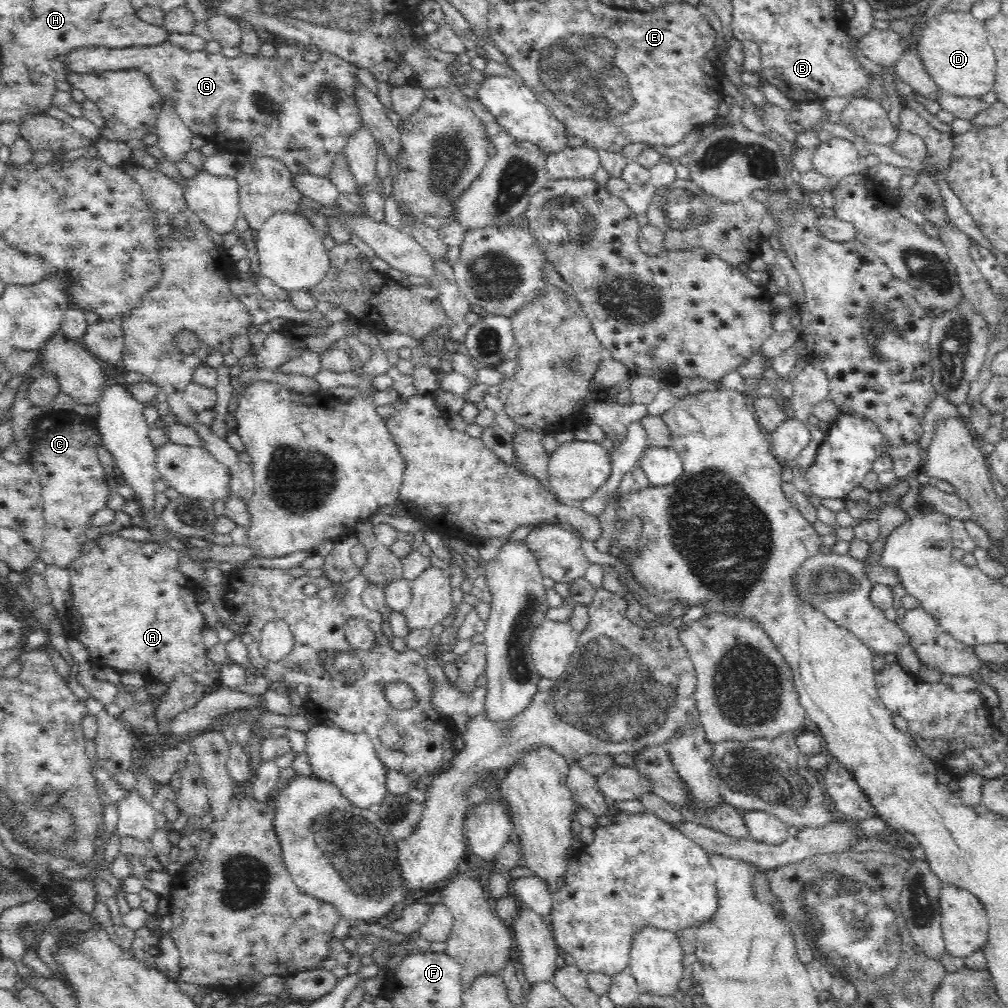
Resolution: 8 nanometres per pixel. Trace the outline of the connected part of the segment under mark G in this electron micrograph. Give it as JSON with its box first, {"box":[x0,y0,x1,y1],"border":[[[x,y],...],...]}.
{"box":[66,41,362,177],"border":[[[169,41],[162,42],[161,44],[158,44],[156,46],[136,46],[136,47],[129,47],[129,48],[120,48],[120,49],[114,49],[114,48],[107,48],[107,47],[102,47],[102,46],[86,46],[86,47],[81,47],[78,49],[75,49],[72,53],[68,54],[68,58],[66,58],[66,64],[68,65],[68,68],[71,70],[73,73],[80,73],[80,74],[90,74],[90,72],[104,72],[104,70],[130,70],[130,68],[135,68],[136,70],[141,70],[142,72],[145,72],[153,82],[153,85],[155,86],[155,89],[161,94],[161,97],[164,99],[166,98],[173,98],[175,100],[175,107],[176,107],[176,112],[178,113],[178,116],[184,121],[184,124],[188,126],[190,129],[190,132],[192,134],[196,134],[196,136],[202,136],[204,138],[205,142],[212,142],[217,146],[218,149],[224,150],[228,153],[233,153],[233,154],[252,154],[253,156],[256,157],[272,157],[276,158],[279,161],[282,161],[282,164],[286,165],[288,169],[290,169],[290,172],[293,174],[302,174],[302,172],[306,172],[308,174],[315,174],[316,176],[323,176],[323,177],[328,177],[333,165],[333,162],[335,161],[335,156],[337,154],[340,154],[344,150],[344,146],[346,146],[347,139],[350,138],[350,134],[358,128],[359,123],[362,121],[360,118],[360,115],[358,115],[358,105],[354,104],[354,97],[351,96],[351,87],[354,86],[354,78],[357,78],[357,67],[352,65],[351,63],[348,63],[345,59],[339,58],[338,56],[335,56],[334,54],[322,51],[319,54],[319,59],[317,60],[316,63],[311,63],[305,60],[305,48],[304,46],[300,46],[298,44],[294,43],[285,43],[285,44],[280,44],[278,48],[276,48],[276,53],[274,53],[272,56],[276,54],[276,58],[266,58],[266,56],[263,56],[260,52],[256,56],[252,56],[252,54],[240,54],[239,56],[236,56],[236,58],[226,58],[226,56],[222,56],[221,53],[219,54],[210,54],[210,52],[206,52],[206,50],[202,51],[195,51],[195,52],[190,52],[186,51],[184,48],[181,48],[180,46],[177,46],[176,44],[172,44]]]}

